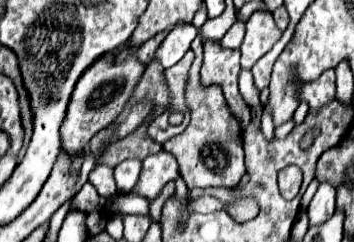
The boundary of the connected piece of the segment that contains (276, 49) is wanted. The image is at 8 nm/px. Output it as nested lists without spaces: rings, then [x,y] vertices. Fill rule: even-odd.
[[[290,25],[290,27],[284,31],[282,39],[272,47],[272,51],[270,51],[268,55],[264,55],[264,57],[252,67],[254,87],[256,87],[258,91],[262,91],[262,89],[268,87],[268,83],[270,83],[270,75],[272,75],[272,65],[274,65],[274,61],[278,59],[278,55],[282,53],[282,49],[288,45],[288,41],[292,39],[292,33],[294,33],[294,27]]]

